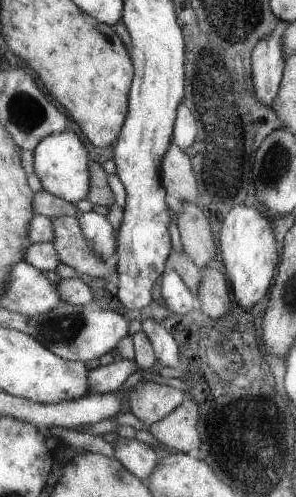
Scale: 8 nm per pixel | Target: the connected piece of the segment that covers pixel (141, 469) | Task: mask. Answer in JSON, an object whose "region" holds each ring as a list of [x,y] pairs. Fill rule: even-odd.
{"region":[[[118,438],[114,444],[114,458],[124,464],[134,476],[145,481],[158,460],[152,446],[132,438]]]}

